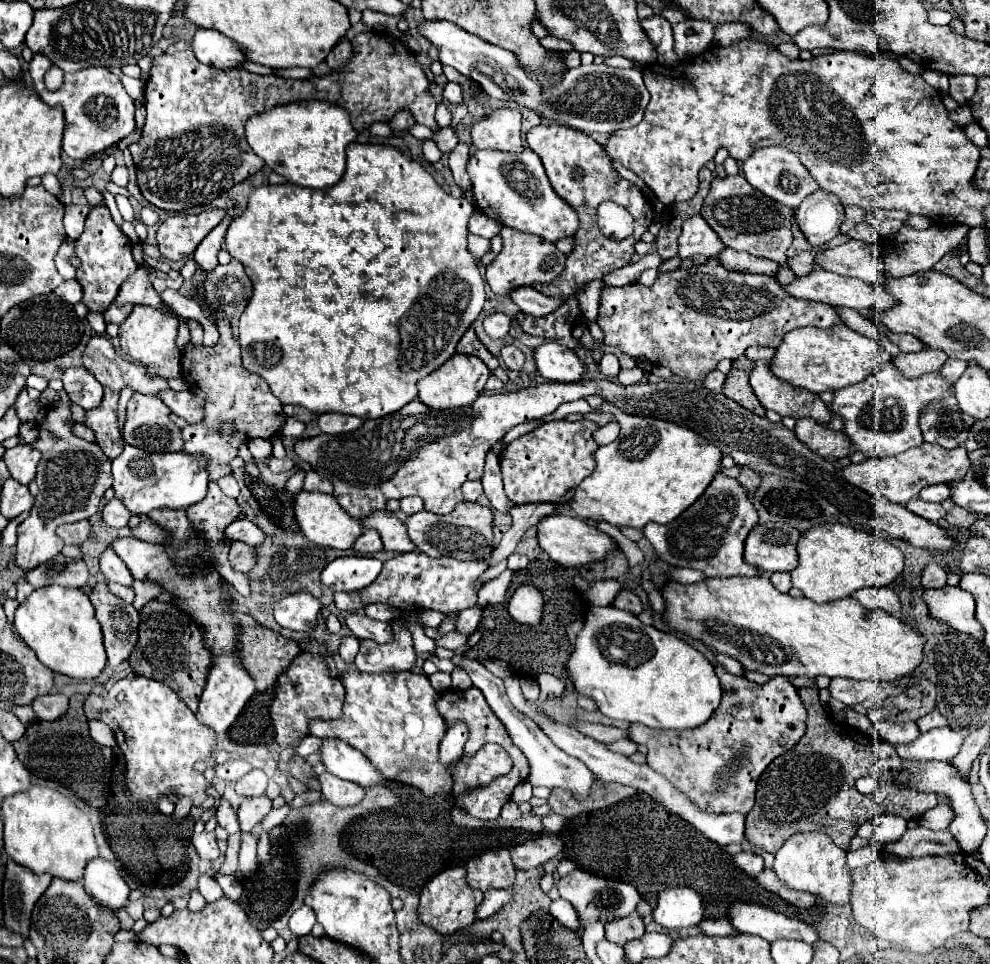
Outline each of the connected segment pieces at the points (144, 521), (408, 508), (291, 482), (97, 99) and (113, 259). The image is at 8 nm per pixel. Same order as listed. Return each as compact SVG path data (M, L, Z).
M147 516L145 518L141 518L141 524L139 526L135 526L135 528L131 528L131 534L135 536L135 538L139 538L139 540L145 540L145 542L157 542L157 544L163 544L163 542L167 542L167 532L163 532L157 524L153 524Z
M403 498L403 500L401 500L401 510L403 510L407 516L411 516L411 514L423 510L423 508L425 508L425 506L423 506L423 500L419 500L419 498Z
M297 470L297 472L287 480L287 486L285 486L285 488L287 488L289 492L293 492L293 494L299 492L299 490L303 488L303 478L305 478L305 470Z
M35 54L31 60L31 80L35 84L37 94L49 106L63 106L65 112L65 136L63 136L63 152L73 160L87 160L93 152L101 152L103 148L113 146L121 138L129 136L135 130L133 118L133 100L127 96L121 80L109 72L107 68L85 68L73 74L65 74L65 82L59 90L51 92L45 88L43 76L51 68L49 58Z
M93 208L85 220L83 234L75 242L75 254L81 258L77 282L83 286L83 304L93 312L103 312L117 296L121 282L137 270L131 256L131 240L113 222L107 208Z

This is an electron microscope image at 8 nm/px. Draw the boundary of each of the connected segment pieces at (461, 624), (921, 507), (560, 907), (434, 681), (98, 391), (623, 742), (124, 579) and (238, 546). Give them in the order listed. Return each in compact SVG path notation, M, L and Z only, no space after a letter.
M479 604L459 612L459 618L457 618L457 624L455 624L455 632L459 632L459 634L469 638L479 628L481 616L483 616L483 608Z
M915 498L915 500L907 502L907 508L909 508L913 514L917 514L917 516L921 516L921 518L925 518L925 520L931 520L931 522L939 522L939 520L943 520L945 514L947 514L947 510L945 510L941 504L925 502L925 500L921 500L921 498Z
M563 898L553 900L549 912L551 912L553 918L557 918L565 928L583 934L583 924L579 924L579 916L575 916L575 908L571 908L571 904L567 904Z
M437 672L433 676L429 676L431 680L431 686L437 690L437 692L445 692L451 688L451 674L445 674L445 672Z
M83 366L67 368L61 376L61 382L73 404L83 406L85 410L99 406L99 402L103 398L103 388L95 380L95 376L91 372L87 372L87 368L83 368Z
M629 738L619 739L611 744L607 744L607 747L612 752L619 753L627 757L630 757L638 751L636 743L631 741Z
M107 546L103 550L103 554L99 556L99 566L101 566L101 572L103 572L107 582L117 582L123 586L133 584L133 576L129 572L129 568L119 560L119 556L115 556L111 546Z
M231 542L229 562L237 572L247 574L257 566L257 550L253 546L247 546L241 542Z

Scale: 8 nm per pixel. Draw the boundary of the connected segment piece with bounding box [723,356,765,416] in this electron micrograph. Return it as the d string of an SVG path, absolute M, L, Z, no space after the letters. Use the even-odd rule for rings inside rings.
M739 356L733 362L731 372L727 374L727 380L723 384L723 394L727 398L731 398L733 402L741 404L743 408L749 408L757 416L765 416L765 408L759 404L757 396L753 394L753 390L749 386L749 372L753 370L753 366L755 366L755 362L751 362L745 356Z

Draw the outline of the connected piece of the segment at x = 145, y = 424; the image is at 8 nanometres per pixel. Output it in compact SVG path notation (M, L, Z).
M135 392L127 404L123 440L147 452L183 450L181 430L169 420L171 410L157 398Z

